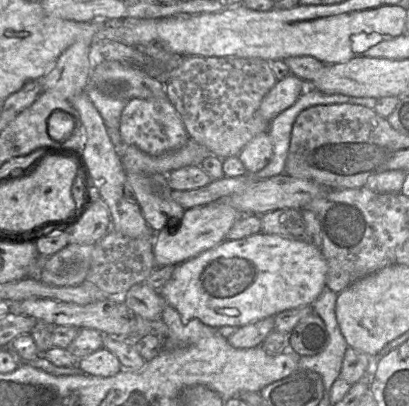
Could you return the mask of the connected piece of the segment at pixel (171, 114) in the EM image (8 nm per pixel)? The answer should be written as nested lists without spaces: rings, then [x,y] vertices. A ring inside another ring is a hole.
[[[167,96],[128,100],[120,117],[119,134],[125,143],[153,156],[181,148],[190,139],[180,115]]]

